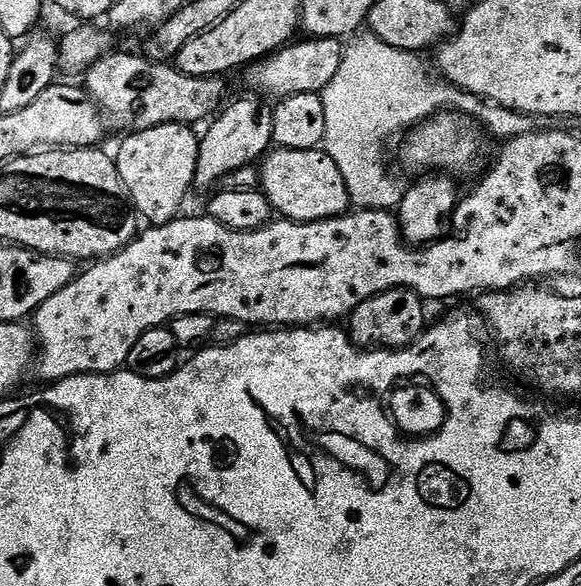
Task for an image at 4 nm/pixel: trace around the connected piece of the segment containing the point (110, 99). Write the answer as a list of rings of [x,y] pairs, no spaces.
[[[115,53],[98,58],[86,71],[85,89],[100,111],[119,126],[131,126],[127,128],[138,132],[170,122],[196,124],[202,118],[210,119],[224,105],[227,86],[222,77],[194,78],[165,62],[153,62],[146,56],[138,58],[135,54]]]

